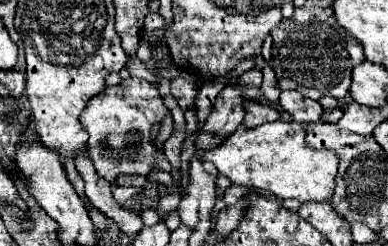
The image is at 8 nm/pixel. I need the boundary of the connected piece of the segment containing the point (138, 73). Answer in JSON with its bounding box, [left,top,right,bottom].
[126,55,156,83]

